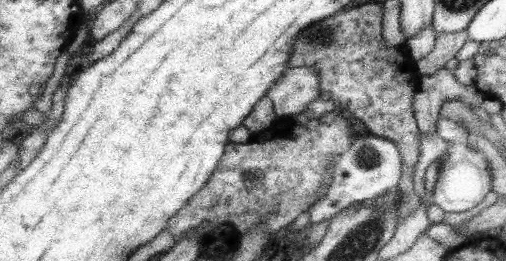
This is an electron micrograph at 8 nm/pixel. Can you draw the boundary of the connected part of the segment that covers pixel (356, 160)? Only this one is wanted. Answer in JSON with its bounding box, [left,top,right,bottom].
[309,135,404,226]

